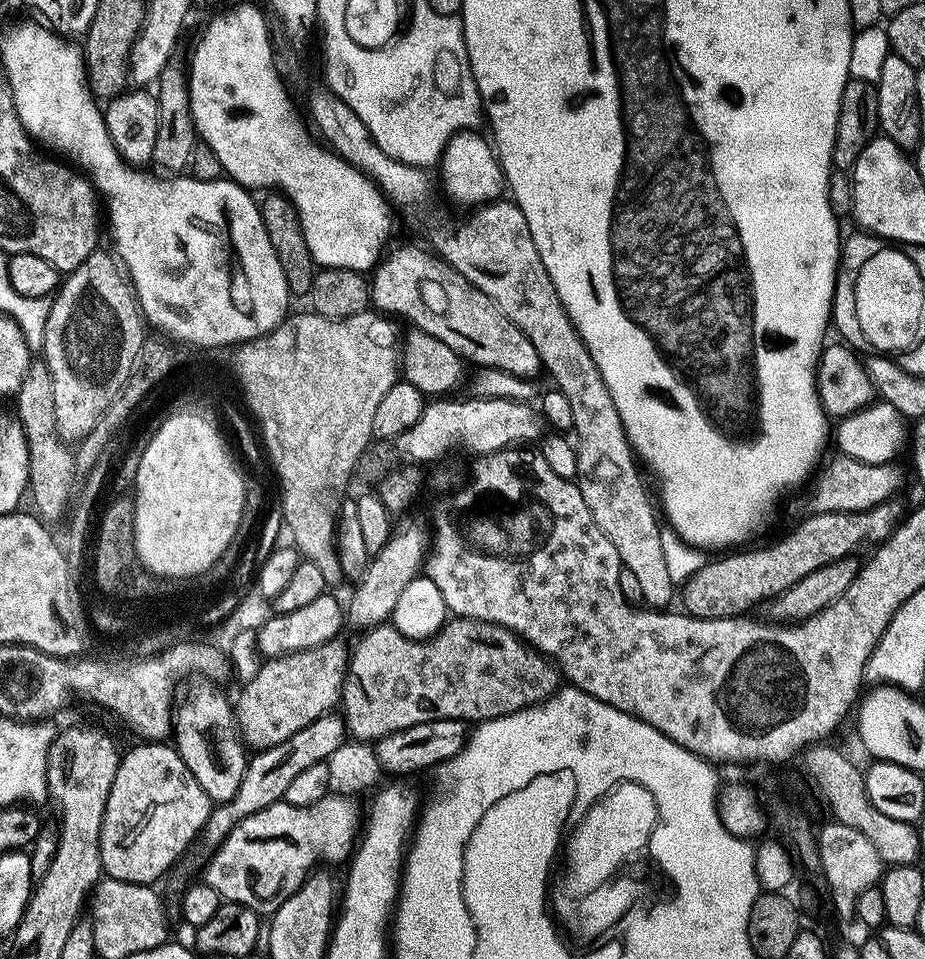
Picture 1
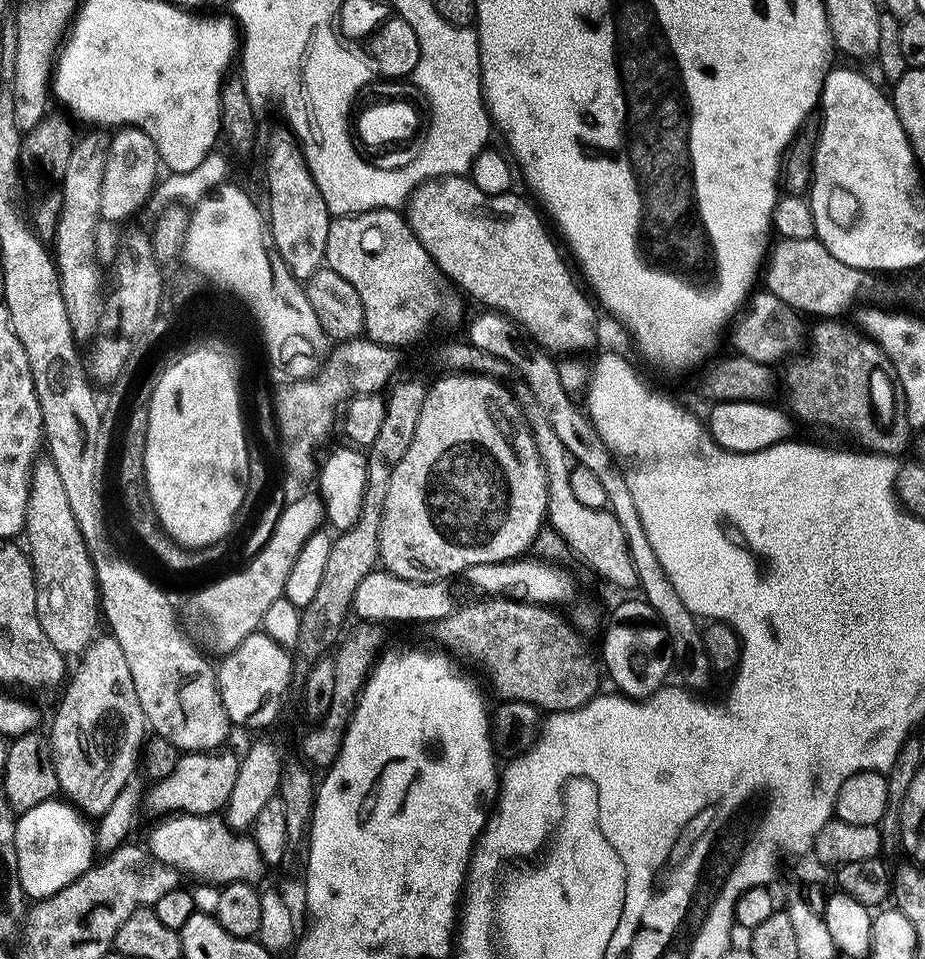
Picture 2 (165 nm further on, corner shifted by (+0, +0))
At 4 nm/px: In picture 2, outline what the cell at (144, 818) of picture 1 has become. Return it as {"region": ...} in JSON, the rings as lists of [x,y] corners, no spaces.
{"region":[[[221,750],[215,754],[184,754],[180,757],[180,765],[174,774],[165,780],[157,780],[147,789],[146,808],[152,812],[166,812],[162,814],[183,814],[185,816],[215,817],[223,813],[228,807],[230,798],[234,794],[234,786],[238,786],[241,757],[232,750]]]}

